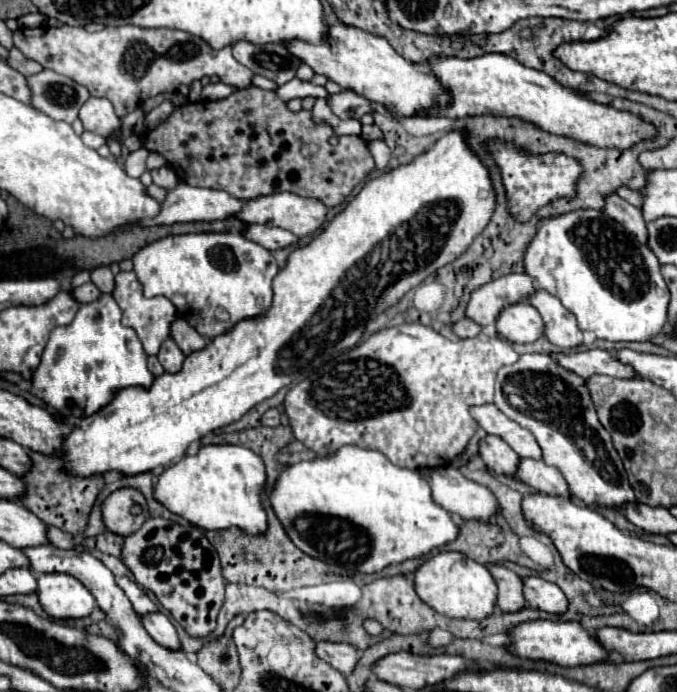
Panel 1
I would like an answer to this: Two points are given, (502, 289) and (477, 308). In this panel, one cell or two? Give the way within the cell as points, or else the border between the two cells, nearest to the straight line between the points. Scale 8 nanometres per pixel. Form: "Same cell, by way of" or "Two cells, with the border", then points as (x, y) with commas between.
Same cell, by way of (478, 299)

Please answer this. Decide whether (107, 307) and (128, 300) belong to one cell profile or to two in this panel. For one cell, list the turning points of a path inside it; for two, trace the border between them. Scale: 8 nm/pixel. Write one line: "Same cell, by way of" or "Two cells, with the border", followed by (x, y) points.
Two cells, with the border (112, 293), (117, 304), (123, 310), (122, 323), (126, 327), (135, 330), (140, 343), (148, 355)

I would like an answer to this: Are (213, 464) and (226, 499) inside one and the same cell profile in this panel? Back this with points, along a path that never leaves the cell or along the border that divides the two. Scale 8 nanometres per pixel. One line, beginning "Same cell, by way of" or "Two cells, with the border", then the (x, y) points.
Same cell, by way of (214, 479), (230, 498)

